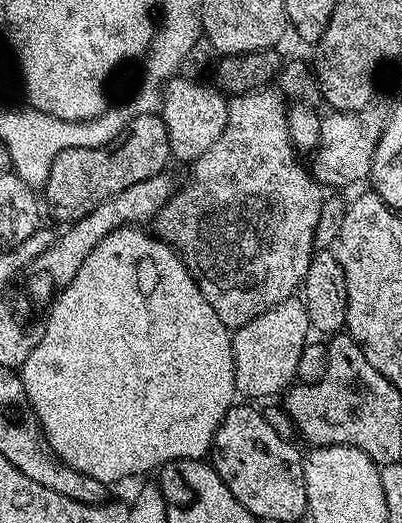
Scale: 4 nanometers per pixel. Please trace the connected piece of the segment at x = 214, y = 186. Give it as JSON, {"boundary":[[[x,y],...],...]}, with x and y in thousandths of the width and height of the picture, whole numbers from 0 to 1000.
{"boundary":[[[682,172],[570,185],[557,256],[470,315],[473,338],[455,352],[450,346],[433,377],[378,423],[393,457],[440,482],[498,547],[498,562],[517,570],[517,585],[537,593],[547,616],[575,631],[607,625],[627,608],[647,608],[657,593],[677,593],[677,585],[724,572],[749,553],[786,480],[781,449],[806,367],[741,308],[746,298],[711,231],[714,193],[672,174]]]}

